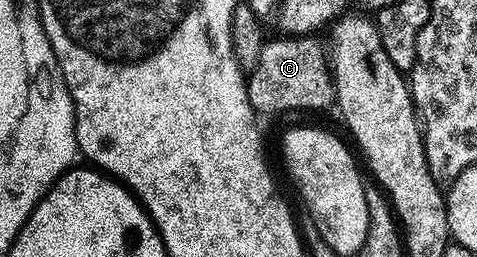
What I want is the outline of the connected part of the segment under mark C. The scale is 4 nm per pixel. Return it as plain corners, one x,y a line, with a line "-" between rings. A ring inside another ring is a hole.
311,35
299,38
269,39
264,45
258,62
247,77
248,101
257,114
264,112
288,112
291,108
328,108
334,104
334,80
330,75
330,64
326,59
326,48

